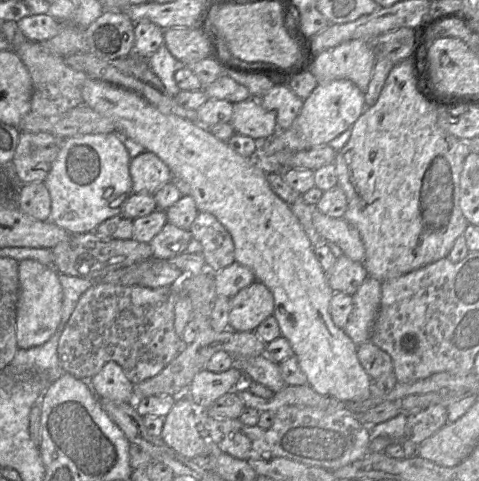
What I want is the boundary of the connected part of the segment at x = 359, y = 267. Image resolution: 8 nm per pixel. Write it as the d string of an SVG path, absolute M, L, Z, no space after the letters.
M346 255L339 256L331 273L326 273L329 285L334 292L353 295L368 273L363 262L355 262Z

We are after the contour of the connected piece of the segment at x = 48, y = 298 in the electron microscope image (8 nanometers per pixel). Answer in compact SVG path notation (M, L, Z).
M32 259L19 261L19 281L16 341L18 349L29 349L44 344L56 332L62 317L63 290L57 270Z

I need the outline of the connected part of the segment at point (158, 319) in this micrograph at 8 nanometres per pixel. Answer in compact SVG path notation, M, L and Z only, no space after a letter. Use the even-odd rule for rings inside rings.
M95 282L79 299L59 339L58 357L63 372L89 381L110 361L121 366L135 385L160 373L186 345L174 328L177 285L149 288Z

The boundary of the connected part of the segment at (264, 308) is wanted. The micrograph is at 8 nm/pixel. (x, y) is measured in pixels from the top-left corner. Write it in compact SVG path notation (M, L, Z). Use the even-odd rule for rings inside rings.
M255 280L231 297L228 328L238 332L255 331L273 312L274 297L271 291Z

